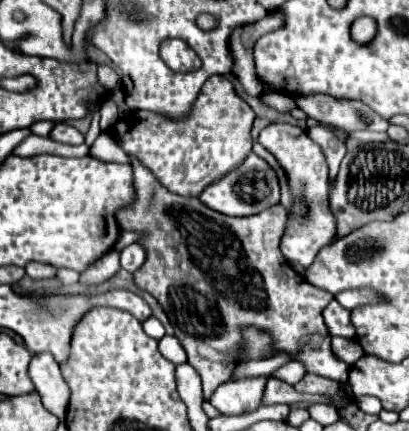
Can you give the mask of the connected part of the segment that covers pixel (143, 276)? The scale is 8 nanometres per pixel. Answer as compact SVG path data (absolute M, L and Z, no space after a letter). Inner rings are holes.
M137 158L131 160L135 198L129 206L117 210L117 222L123 230L143 232L141 244L147 250L147 260L143 268L135 272L135 282L139 288L153 294L167 312L175 336L187 352L189 364L203 380L205 400L211 398L217 386L231 380L235 366L243 362L241 348L245 346L245 340L241 330L251 326L271 336L275 354L289 354L291 360L301 362L307 372L331 378L339 384L347 384L349 366L335 358L335 354L331 352L331 336L321 316L323 308L333 300L333 294L301 278L281 254L281 234L287 226L287 214L283 206L271 206L271 210L259 212L255 216L231 218L205 208L199 198L181 198L177 194L167 194L167 190L163 190L163 186L153 180L153 174L149 174L149 170L145 170L145 166L137 162ZM153 194L157 194L157 206L149 206L149 198L153 198ZM215 308L221 314L219 326L215 326Z

